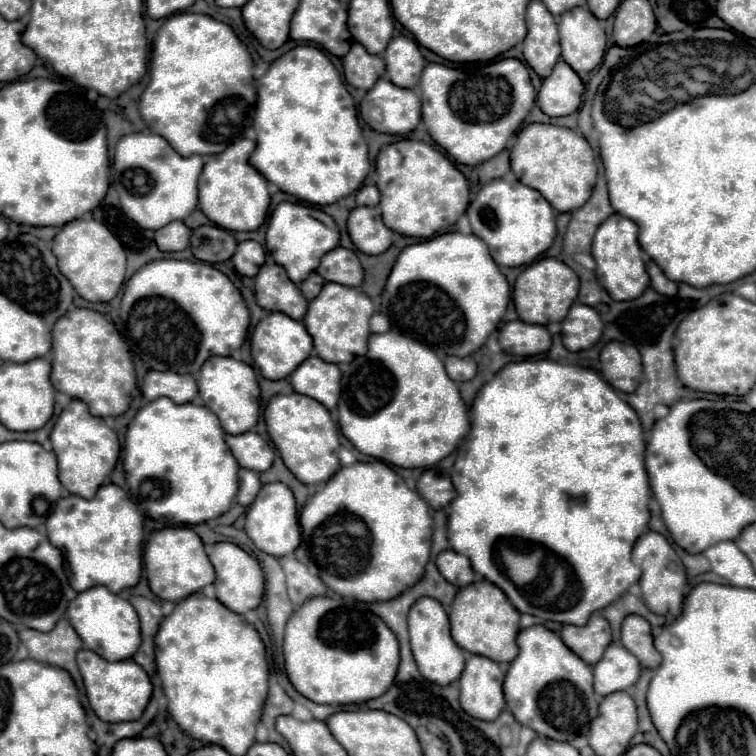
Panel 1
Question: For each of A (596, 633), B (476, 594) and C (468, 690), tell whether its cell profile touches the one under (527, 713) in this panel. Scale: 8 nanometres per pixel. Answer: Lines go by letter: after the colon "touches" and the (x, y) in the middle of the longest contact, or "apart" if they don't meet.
A: touches (573, 652)
B: touches (516, 645)
C: touches (502, 687)

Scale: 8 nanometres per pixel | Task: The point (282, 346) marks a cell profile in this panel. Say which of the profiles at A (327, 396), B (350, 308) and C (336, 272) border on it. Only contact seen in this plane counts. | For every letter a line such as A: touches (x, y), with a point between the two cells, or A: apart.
A: touches (300, 364)
B: touches (309, 334)
C: apart

